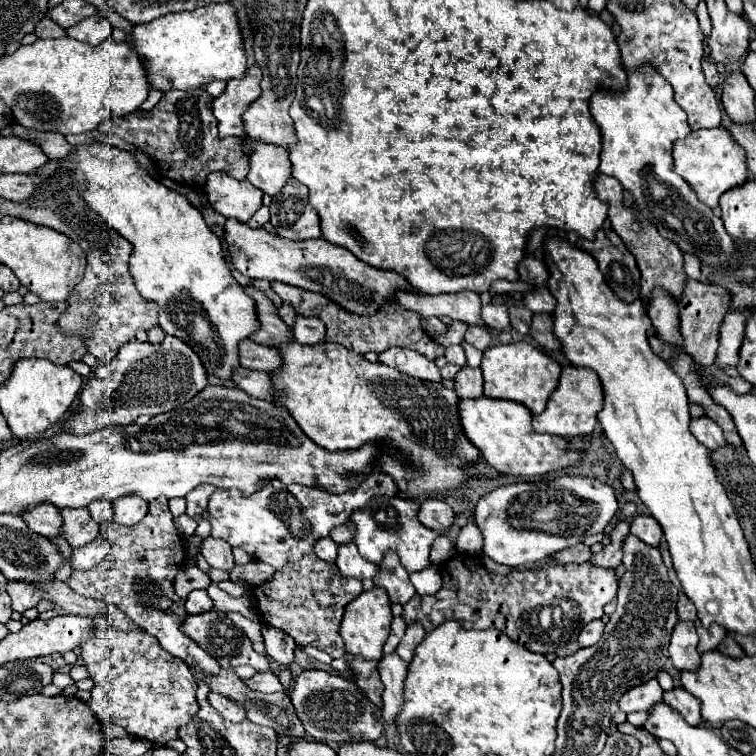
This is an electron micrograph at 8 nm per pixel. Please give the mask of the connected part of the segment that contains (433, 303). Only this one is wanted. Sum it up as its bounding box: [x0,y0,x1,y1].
[396,290,484,326]

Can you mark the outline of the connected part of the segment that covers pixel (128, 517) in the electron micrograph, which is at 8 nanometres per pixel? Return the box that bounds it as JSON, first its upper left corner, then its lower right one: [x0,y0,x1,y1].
[114,496,148,526]

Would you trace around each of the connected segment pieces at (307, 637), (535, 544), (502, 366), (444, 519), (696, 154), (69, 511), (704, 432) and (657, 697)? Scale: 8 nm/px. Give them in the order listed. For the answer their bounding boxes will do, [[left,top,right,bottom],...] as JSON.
[[252,554,360,658],[474,476,618,566],[480,342,562,416],[418,500,454,534],[674,126,748,208],[60,508,98,548],[692,416,728,450],[620,678,662,714]]

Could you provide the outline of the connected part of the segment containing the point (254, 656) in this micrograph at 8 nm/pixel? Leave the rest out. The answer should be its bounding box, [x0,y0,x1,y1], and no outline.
[184,610,292,694]

